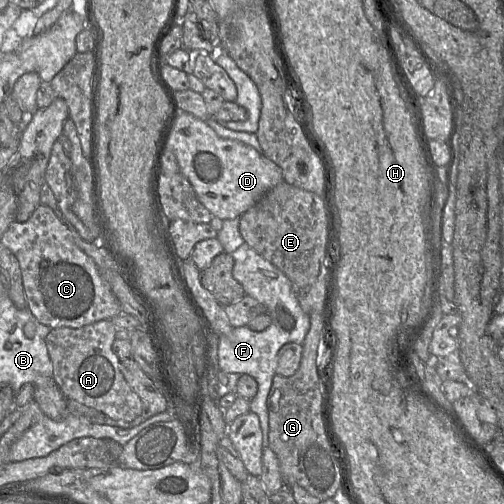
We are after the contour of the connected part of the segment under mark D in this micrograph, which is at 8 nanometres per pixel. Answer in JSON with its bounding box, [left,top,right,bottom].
[166,112,283,220]

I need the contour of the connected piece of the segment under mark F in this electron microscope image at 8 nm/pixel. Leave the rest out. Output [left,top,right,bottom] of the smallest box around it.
[218,242,310,449]

